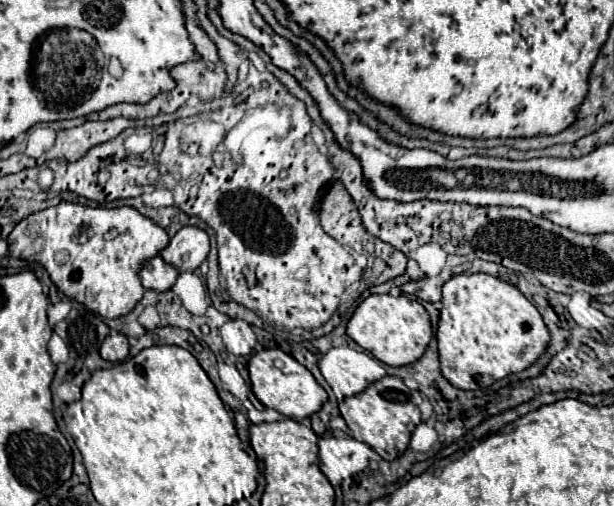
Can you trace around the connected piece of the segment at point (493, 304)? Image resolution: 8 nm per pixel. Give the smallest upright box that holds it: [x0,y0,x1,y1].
[437,273,549,391]

